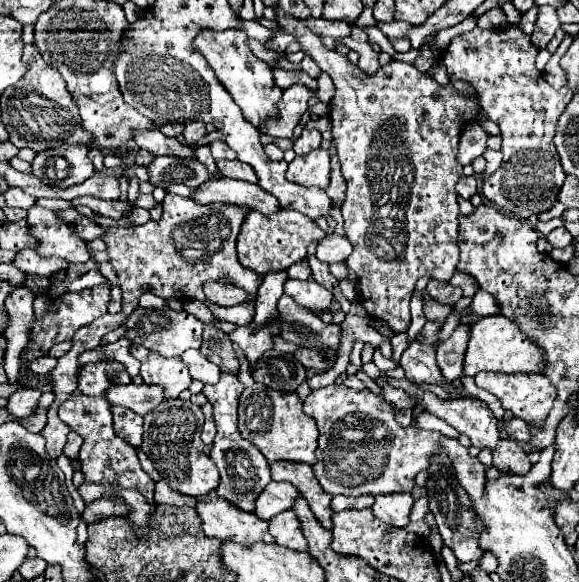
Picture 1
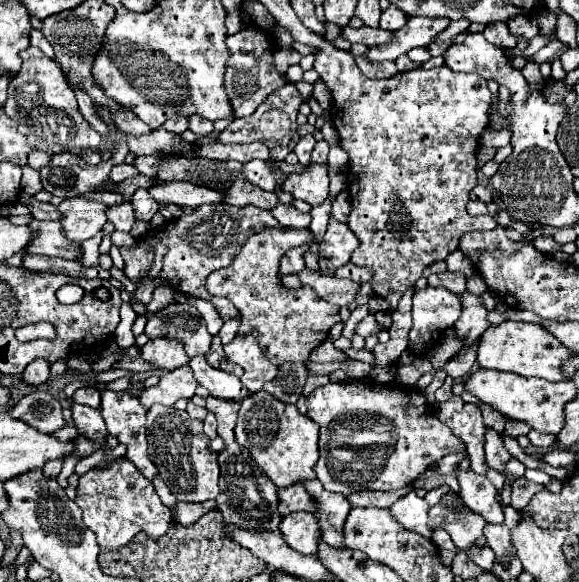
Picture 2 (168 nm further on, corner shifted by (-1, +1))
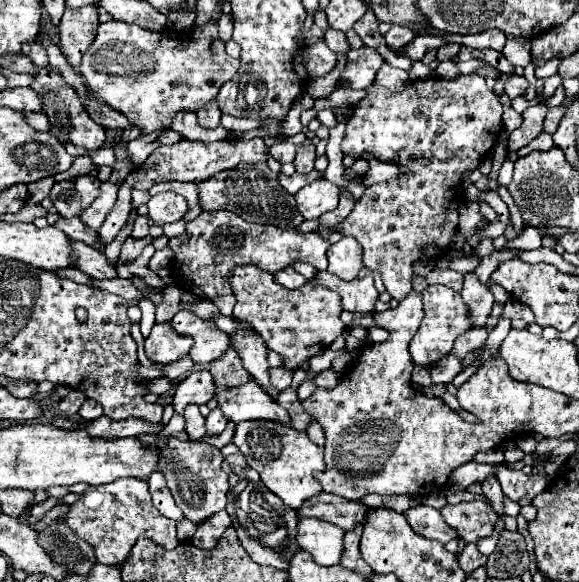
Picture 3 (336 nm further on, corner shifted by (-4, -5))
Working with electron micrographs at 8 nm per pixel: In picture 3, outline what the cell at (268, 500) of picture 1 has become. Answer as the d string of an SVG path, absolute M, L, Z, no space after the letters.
M321 492L311 500L305 500L303 506L297 510L299 518L319 518L331 522L343 530L351 530L357 522L365 522L367 508L361 502L349 502L341 496L331 496Z

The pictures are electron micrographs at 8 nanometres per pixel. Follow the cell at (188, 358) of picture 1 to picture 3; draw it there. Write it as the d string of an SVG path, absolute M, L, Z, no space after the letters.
M253 380L239 388L217 386L215 400L219 404L219 410L227 416L227 420L235 424L243 420L277 420L289 426L287 412L267 392L263 392L263 388L253 384Z

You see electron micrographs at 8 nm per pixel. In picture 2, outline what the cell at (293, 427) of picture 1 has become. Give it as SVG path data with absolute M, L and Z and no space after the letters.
M260 390L242 402L234 434L236 442L250 450L254 462L278 488L316 478L314 464L318 462L318 426L308 416L298 414L296 406L288 406Z

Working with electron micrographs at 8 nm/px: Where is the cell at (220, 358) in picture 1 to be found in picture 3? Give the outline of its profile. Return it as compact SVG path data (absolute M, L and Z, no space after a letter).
M229 348L219 360L215 360L209 366L209 372L211 372L215 384L219 384L219 386L241 386L241 384L249 382L247 370L243 368L243 364L233 348Z

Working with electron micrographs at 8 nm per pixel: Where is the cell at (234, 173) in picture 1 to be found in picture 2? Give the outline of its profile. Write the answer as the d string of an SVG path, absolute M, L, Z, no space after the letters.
M252 160L252 162L244 164L244 174L246 174L246 178L250 178L252 184L256 184L268 192L278 190L284 184L284 180L288 178L288 174L284 174L282 170L270 168L268 162L264 162L264 160Z

